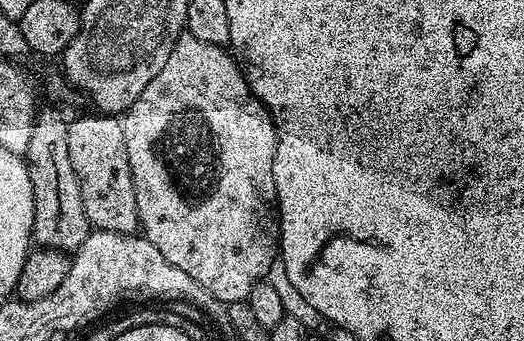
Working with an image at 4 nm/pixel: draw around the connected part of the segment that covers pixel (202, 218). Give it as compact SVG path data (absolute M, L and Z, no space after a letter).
M182 33L173 44L173 52L169 52L169 60L165 60L165 68L149 80L145 92L137 96L137 100L122 115L123 131L125 132L125 149L129 151L129 168L133 172L133 188L137 196L137 212L142 237L148 238L169 260L169 264L181 268L197 284L206 288L221 304L242 302L251 294L254 286L266 279L271 266L280 257L279 252L279 215L275 200L275 181L273 180L273 160L277 152L275 139L275 122L271 118L271 111L249 88L243 78L243 67L235 61L235 55L230 49L217 44L205 44L205 40L197 40L197 36Z

